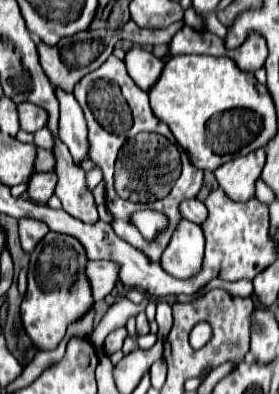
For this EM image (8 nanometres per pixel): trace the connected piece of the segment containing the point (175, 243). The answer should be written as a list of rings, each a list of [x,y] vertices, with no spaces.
[[[179,220],[171,242],[161,256],[161,266],[177,278],[189,278],[201,268],[203,248],[205,238],[201,236],[201,226],[189,220]]]

